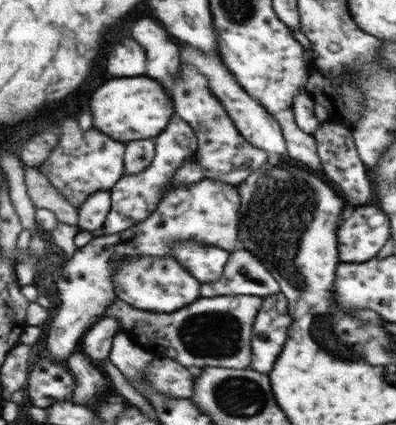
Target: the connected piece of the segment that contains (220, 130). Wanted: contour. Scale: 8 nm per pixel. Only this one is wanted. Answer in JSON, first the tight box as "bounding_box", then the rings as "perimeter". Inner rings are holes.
{"bounding_box":[172,64,270,186],"perimeter":[[[180,64],[180,72],[174,78],[172,86],[172,98],[176,108],[175,114],[182,120],[188,120],[198,138],[196,157],[200,161],[200,167],[204,169],[206,178],[237,186],[254,170],[270,164],[266,152],[251,146],[239,134],[223,105],[210,92],[208,80],[196,68]]]}

